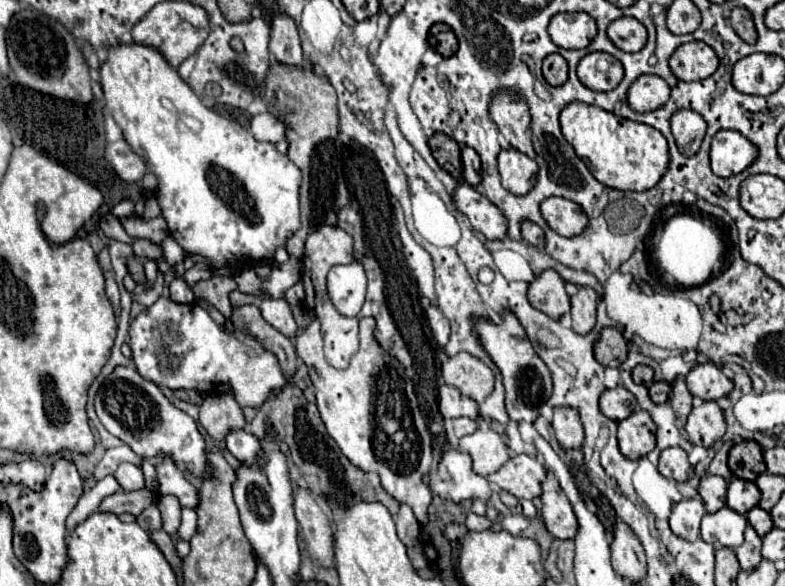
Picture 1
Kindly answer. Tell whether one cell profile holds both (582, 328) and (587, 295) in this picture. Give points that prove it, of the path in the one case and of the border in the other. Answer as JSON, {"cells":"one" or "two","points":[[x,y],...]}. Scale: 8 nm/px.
{"cells":"one","points":[[585,311]]}

